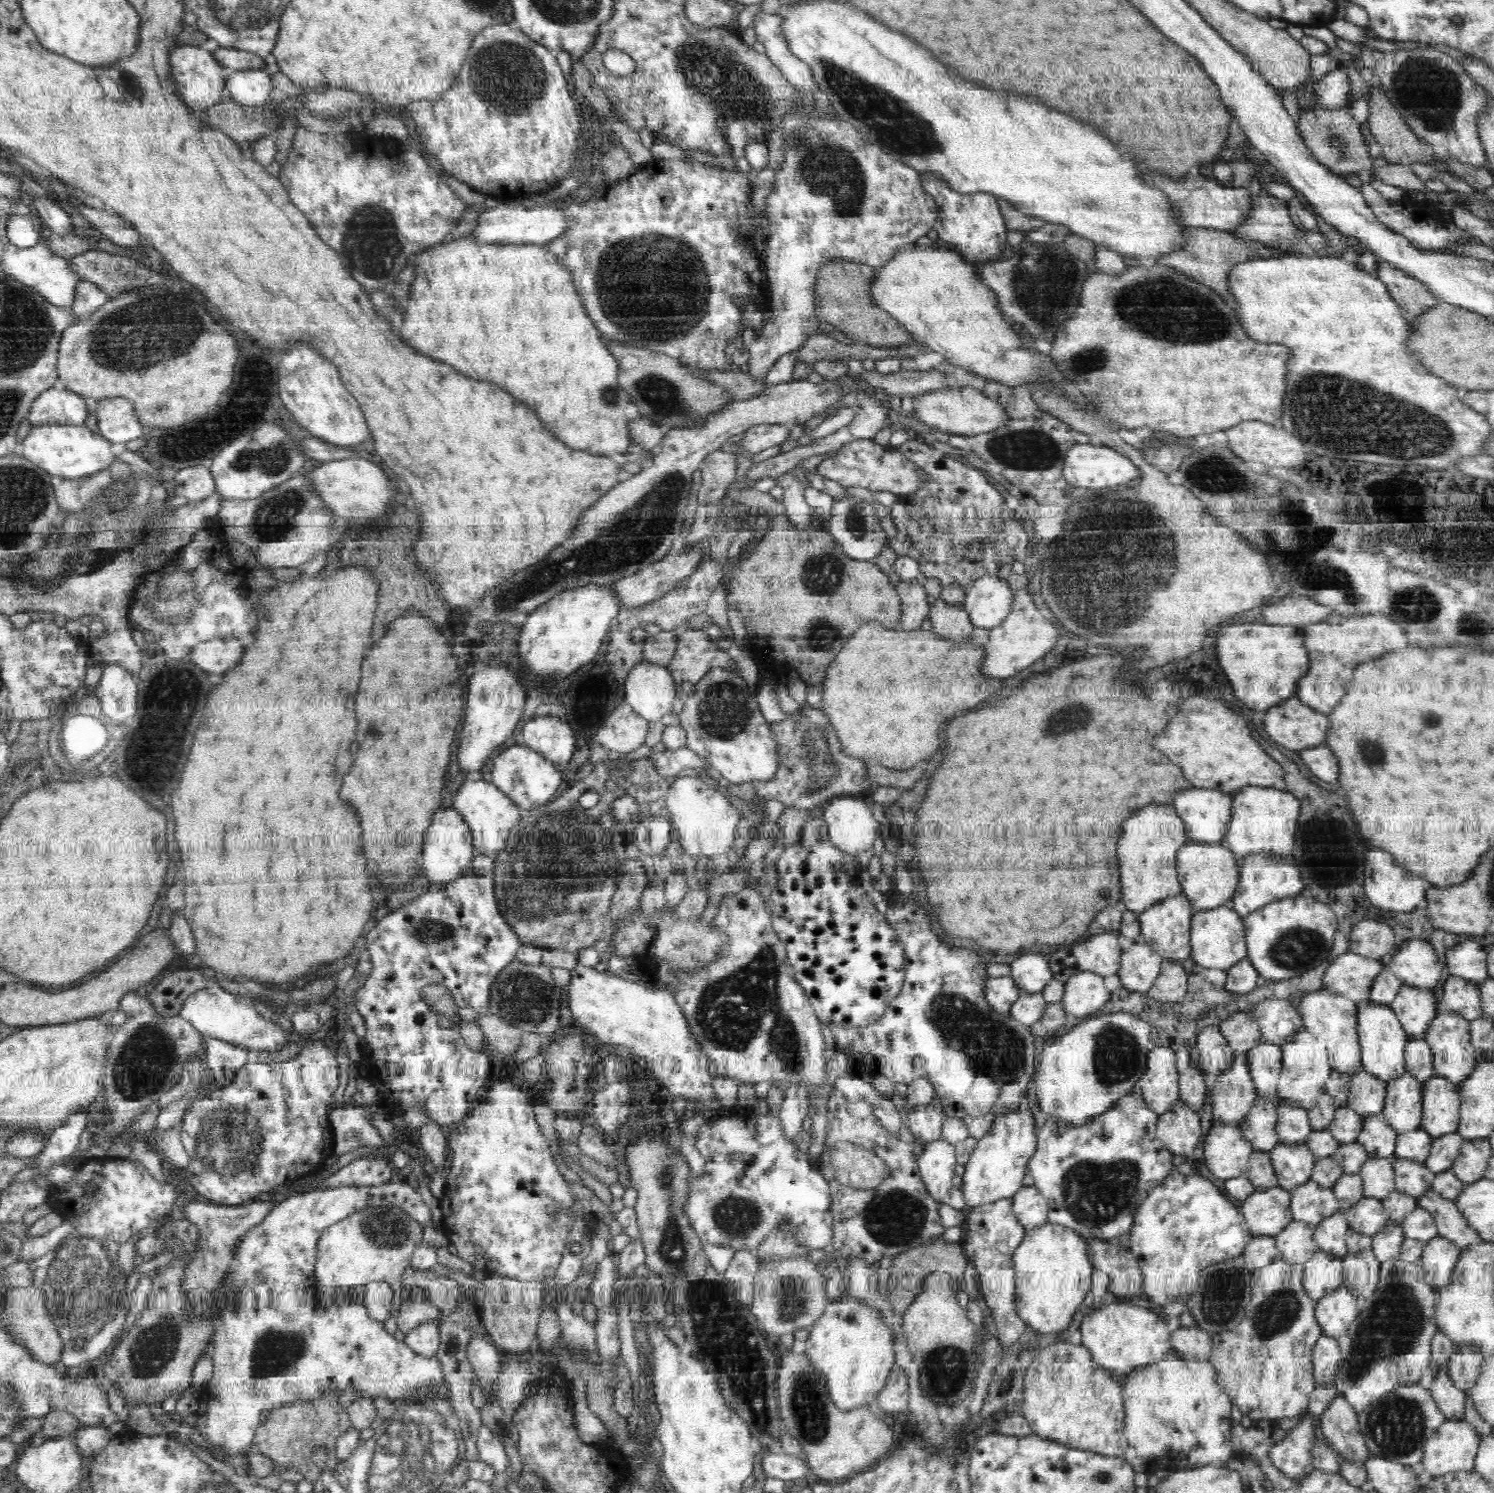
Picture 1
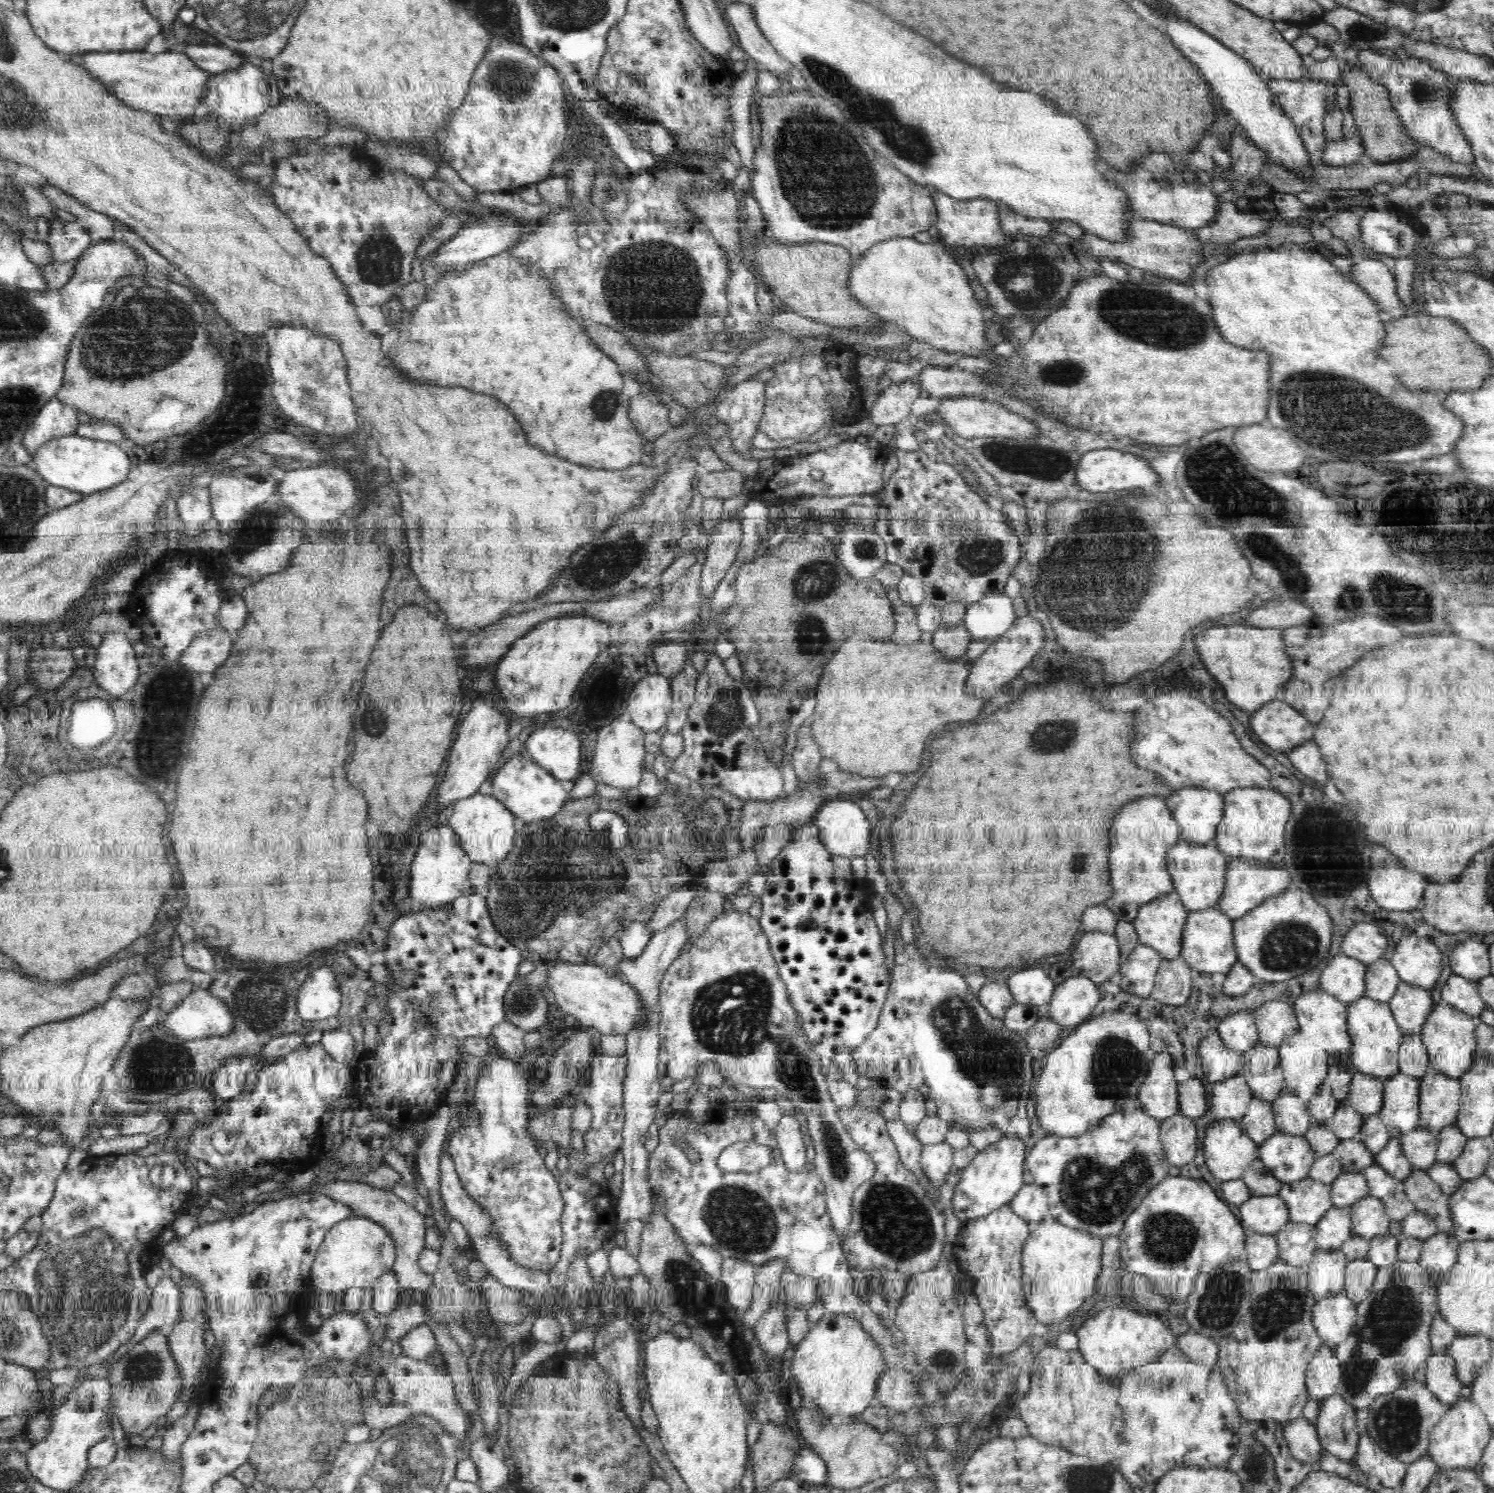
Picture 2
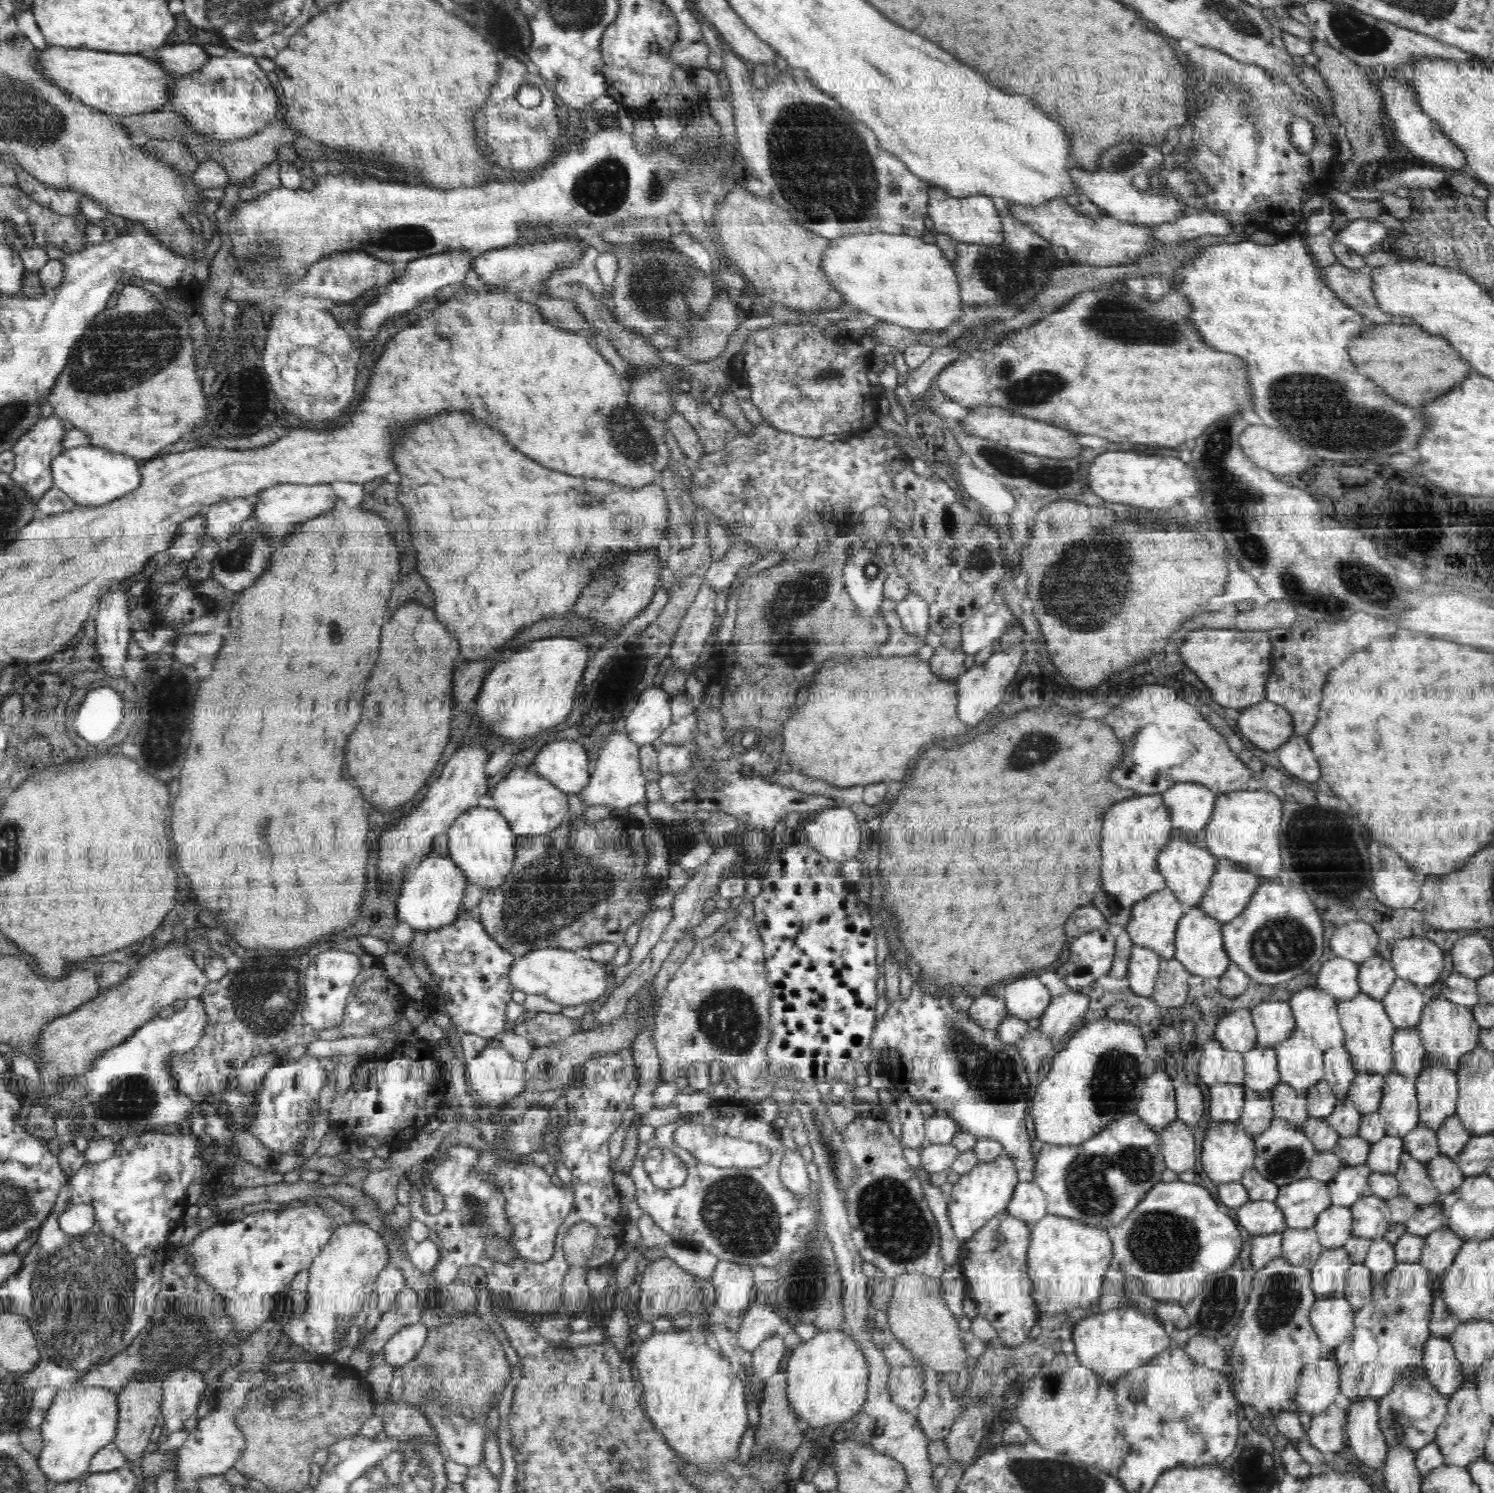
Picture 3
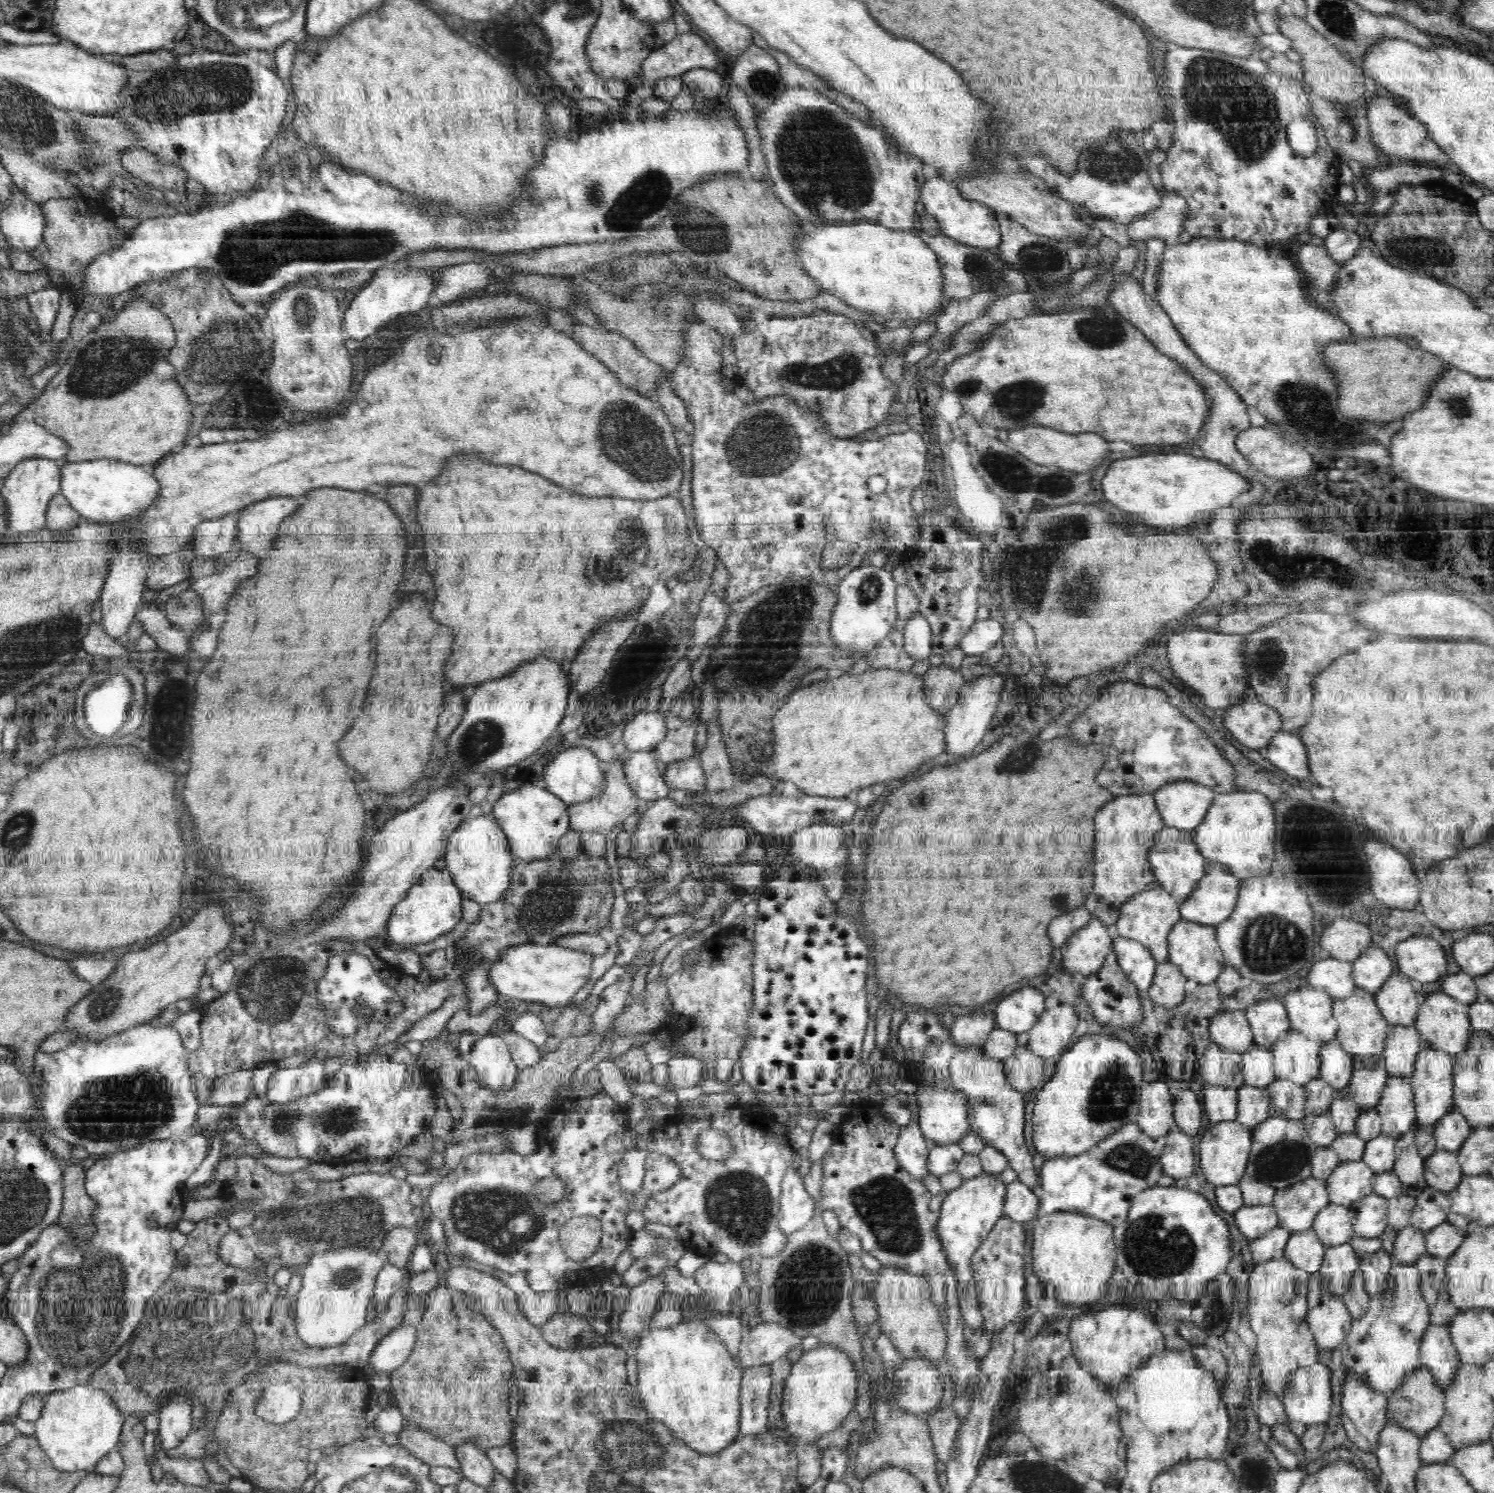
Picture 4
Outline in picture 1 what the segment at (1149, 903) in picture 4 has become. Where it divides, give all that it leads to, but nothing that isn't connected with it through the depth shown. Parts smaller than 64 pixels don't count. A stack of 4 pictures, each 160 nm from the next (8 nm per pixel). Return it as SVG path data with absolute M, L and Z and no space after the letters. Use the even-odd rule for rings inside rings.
M1183 894L1147 908L1139 913L1140 941L1148 943L1165 960L1182 962L1192 956L1190 933L1194 914L1193 905Z

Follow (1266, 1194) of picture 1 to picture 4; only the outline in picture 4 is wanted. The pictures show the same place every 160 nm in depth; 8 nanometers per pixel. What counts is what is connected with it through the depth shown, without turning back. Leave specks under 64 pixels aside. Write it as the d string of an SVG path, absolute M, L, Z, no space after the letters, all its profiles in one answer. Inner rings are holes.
M1244 1205L1233 1215L1238 1230L1249 1240L1260 1238L1278 1227L1279 1220L1273 1205Z

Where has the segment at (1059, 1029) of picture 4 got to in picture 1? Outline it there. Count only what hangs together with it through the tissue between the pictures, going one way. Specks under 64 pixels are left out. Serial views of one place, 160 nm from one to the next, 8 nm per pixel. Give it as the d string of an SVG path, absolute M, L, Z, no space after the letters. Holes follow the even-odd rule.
M1084 971L1071 976L1065 982L1061 1003L1066 1014L1078 1018L1092 1014L1098 1006L1104 1006L1112 998L1112 992L1104 986L1103 976Z

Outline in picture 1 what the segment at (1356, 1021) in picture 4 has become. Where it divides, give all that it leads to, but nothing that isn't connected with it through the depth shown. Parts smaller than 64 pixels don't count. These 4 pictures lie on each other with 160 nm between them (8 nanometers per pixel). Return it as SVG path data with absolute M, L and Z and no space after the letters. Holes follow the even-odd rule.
M1369 1000L1357 1003L1357 1031L1364 1071L1386 1082L1406 1074L1405 1047L1410 1040L1390 1006Z

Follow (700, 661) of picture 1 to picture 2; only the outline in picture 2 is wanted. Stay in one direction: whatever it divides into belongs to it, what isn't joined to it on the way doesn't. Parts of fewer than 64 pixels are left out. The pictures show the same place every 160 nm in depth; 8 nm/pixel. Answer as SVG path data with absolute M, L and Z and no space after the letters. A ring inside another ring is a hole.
M684 662L684 668L671 680L672 706L667 718L667 732L681 732L687 722L688 712L695 700L698 672L692 668L692 662Z

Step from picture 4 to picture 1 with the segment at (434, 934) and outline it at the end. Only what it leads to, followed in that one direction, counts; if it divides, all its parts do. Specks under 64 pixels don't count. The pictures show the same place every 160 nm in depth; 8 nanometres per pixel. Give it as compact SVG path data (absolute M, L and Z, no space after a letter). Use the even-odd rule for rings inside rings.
M442 808L442 812L434 814L434 820L430 824L430 836L426 836L424 846L422 851L423 876L429 880L433 888L442 883L452 882L469 871L471 860L474 858L473 833L456 808Z

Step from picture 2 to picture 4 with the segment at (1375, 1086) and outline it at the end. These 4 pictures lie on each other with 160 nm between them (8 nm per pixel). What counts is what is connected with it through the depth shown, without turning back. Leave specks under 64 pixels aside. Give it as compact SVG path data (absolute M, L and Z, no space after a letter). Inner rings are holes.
M1382 1057L1354 1058L1354 1072L1346 1091L1362 1111L1375 1110L1382 1098L1384 1087L1390 1078Z

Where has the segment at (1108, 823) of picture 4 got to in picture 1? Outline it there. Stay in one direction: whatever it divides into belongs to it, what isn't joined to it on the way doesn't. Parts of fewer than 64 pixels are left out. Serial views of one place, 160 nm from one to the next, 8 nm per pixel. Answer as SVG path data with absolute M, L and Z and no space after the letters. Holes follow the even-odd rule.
M1173 805L1142 808L1138 816L1130 816L1126 824L1122 824L1124 832L1118 842L1118 864L1121 870L1121 903L1130 912L1141 913L1166 899L1183 894L1183 888L1177 876L1177 852L1190 840L1185 835L1185 824Z

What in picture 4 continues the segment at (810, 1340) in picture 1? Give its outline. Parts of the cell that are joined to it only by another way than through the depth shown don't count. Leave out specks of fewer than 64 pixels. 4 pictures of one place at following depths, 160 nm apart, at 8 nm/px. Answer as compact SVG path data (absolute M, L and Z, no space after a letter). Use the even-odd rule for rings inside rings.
M834 1345L804 1351L796 1364L791 1364L782 1396L781 1433L789 1441L802 1438L816 1442L826 1432L838 1429L844 1418L854 1410L856 1402L856 1369L852 1370L850 1356Z

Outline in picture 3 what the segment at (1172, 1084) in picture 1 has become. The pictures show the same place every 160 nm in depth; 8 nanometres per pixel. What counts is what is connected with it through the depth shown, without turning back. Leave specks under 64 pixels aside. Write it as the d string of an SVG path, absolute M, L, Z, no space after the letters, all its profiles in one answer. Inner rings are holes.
M1154 1072L1147 1078L1145 1087L1141 1090L1136 1114L1154 1132L1161 1133L1168 1124L1178 1120L1174 1094L1174 1086L1168 1074Z

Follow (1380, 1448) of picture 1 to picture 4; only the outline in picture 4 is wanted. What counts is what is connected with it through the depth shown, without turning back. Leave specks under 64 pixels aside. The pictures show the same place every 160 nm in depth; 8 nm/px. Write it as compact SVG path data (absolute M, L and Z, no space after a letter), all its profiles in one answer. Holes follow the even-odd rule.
M1420 1362L1411 1373L1406 1373L1402 1384L1392 1393L1390 1398L1385 1398L1387 1403L1386 1416L1406 1431L1412 1431L1422 1439L1433 1428L1438 1427L1445 1415L1445 1394L1443 1387L1439 1387L1432 1380L1430 1369Z

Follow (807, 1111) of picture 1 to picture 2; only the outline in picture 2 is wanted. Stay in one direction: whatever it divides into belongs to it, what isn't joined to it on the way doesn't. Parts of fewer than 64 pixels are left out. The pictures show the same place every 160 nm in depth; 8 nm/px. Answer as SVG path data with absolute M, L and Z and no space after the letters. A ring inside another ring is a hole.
M795 1111L790 1114L783 1114L775 1132L777 1143L781 1152L782 1160L789 1169L798 1172L798 1169L805 1169L806 1146L800 1132L800 1124L795 1118Z

